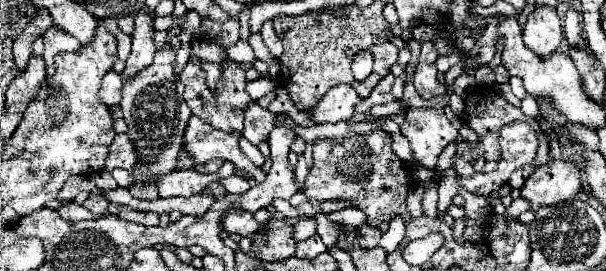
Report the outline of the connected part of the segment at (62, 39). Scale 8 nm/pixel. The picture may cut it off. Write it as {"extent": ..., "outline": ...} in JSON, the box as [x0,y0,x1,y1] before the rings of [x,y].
{"extent":[42,26,82,76],"outline":[[[56,26],[48,28],[42,38],[44,38],[44,54],[42,56],[46,60],[46,74],[48,76],[52,76],[52,72],[54,72],[54,56],[58,52],[76,52],[82,46],[76,38],[72,38],[68,32],[64,32]]]}

